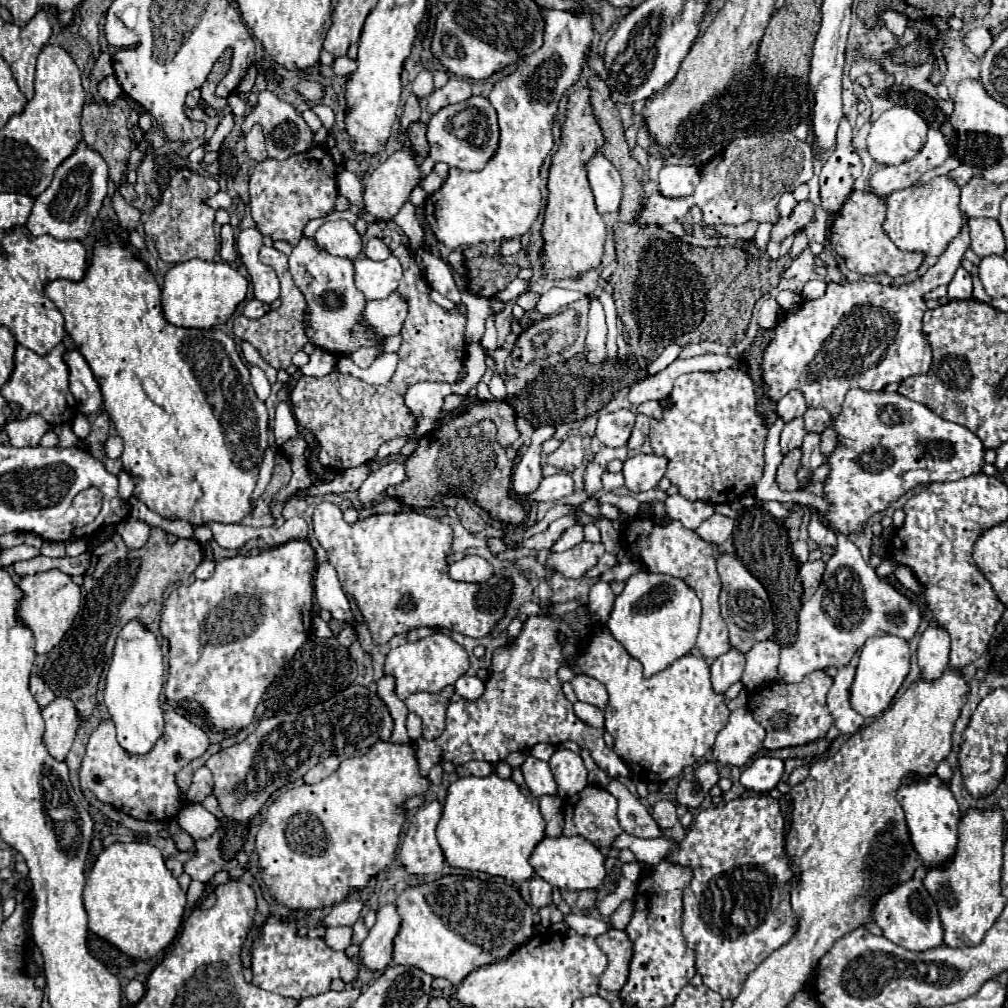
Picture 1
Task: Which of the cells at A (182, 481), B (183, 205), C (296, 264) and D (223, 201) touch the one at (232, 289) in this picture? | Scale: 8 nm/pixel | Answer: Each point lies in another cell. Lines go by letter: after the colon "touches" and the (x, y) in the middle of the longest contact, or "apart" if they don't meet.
A: touches (175, 324)
B: touches (195, 258)
C: apart
D: apart

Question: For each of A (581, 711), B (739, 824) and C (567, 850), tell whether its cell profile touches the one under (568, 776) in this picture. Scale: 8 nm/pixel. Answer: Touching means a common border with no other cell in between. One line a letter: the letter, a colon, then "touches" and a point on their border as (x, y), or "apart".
A: apart
B: apart
C: apart

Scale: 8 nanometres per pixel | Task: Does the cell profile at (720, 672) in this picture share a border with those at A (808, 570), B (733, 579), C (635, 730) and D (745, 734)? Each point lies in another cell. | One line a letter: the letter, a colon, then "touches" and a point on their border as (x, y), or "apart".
A: apart
B: touches (738, 650)
C: touches (710, 682)
D: apart

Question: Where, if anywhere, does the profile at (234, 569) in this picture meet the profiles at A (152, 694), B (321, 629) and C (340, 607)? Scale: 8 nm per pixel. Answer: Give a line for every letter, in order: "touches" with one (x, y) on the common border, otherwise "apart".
A: touches (163, 685)
B: touches (311, 622)
C: touches (313, 584)

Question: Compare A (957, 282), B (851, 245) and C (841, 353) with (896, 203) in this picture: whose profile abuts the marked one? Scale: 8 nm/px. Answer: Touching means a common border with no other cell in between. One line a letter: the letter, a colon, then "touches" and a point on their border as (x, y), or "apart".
A: apart
B: touches (892, 240)
C: touches (952, 239)

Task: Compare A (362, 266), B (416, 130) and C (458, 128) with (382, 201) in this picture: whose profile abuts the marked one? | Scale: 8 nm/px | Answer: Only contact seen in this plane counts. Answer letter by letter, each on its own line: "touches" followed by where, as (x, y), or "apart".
A: apart
B: touches (414, 153)
C: touches (420, 168)

